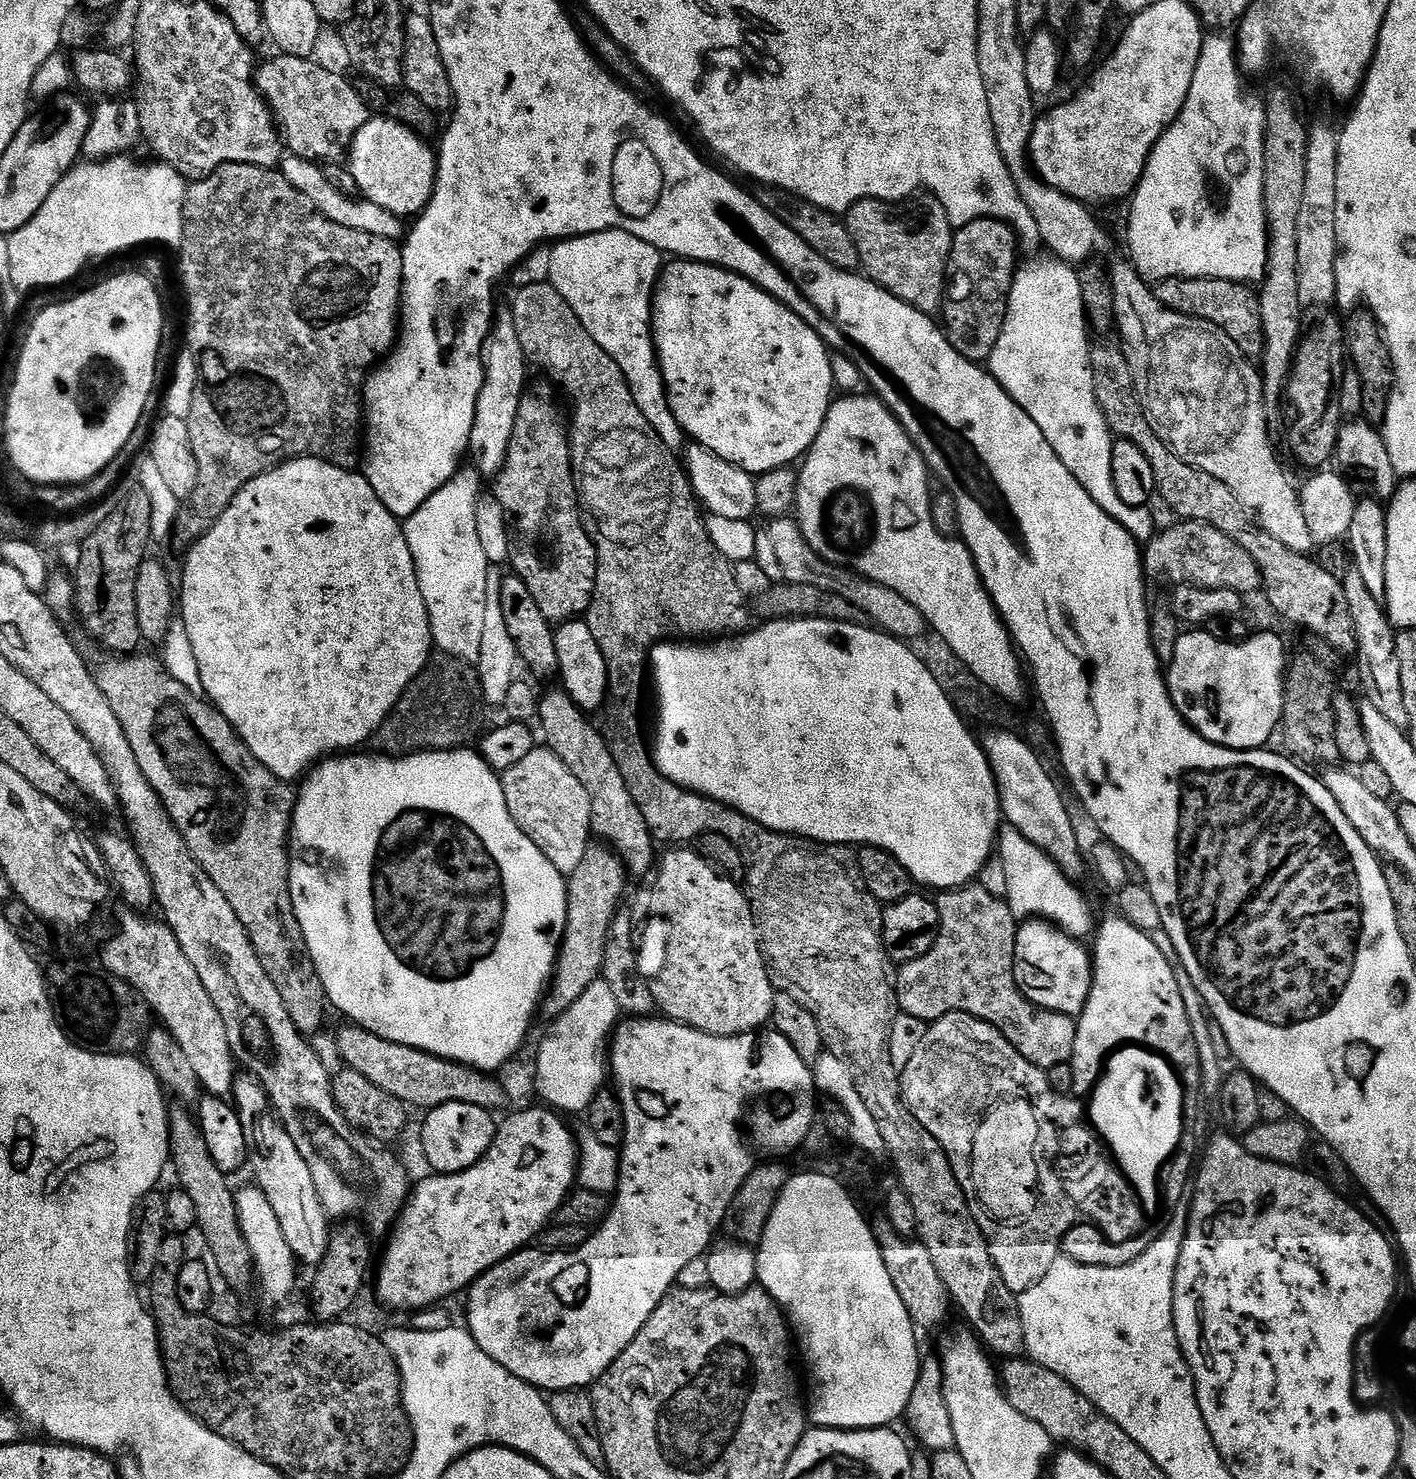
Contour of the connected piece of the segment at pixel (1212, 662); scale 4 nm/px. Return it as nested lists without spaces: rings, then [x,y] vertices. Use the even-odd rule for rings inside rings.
[[[1188,630],[1180,636],[1177,642],[1177,649],[1174,650],[1174,660],[1166,668],[1166,679],[1168,682],[1168,693],[1178,710],[1178,714],[1194,729],[1202,738],[1206,738],[1210,743],[1217,744],[1223,748],[1233,748],[1239,752],[1249,750],[1260,750],[1272,735],[1277,735],[1284,718],[1284,682],[1286,679],[1286,660],[1284,664],[1284,644],[1272,632],[1260,632],[1249,635],[1243,642],[1229,642],[1214,638],[1206,630]]]

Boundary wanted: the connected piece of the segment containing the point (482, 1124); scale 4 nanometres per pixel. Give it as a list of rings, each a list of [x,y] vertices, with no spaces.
[[[450,1102],[431,1109],[424,1120],[424,1129],[420,1132],[420,1144],[424,1147],[424,1156],[433,1173],[451,1174],[461,1172],[470,1166],[474,1166],[490,1150],[492,1139],[496,1136],[497,1121],[492,1121],[493,1113],[487,1108],[478,1106],[466,1106],[462,1102]]]

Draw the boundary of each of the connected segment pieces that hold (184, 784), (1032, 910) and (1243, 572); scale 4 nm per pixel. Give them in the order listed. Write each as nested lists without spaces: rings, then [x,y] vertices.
[[[88,638],[79,641],[78,647],[102,694],[106,694],[106,702],[110,702],[115,717],[122,722],[122,730],[126,730],[126,738],[130,738],[130,750],[134,750],[134,758],[138,758],[146,782],[154,786],[198,866],[202,866],[202,870],[210,874],[210,882],[226,894],[226,902],[230,902],[234,914],[238,914],[238,922],[242,922],[262,962],[262,970],[266,970],[270,982],[278,986],[278,994],[282,994],[282,1002],[286,1002],[294,1026],[298,1026],[302,1035],[315,1037],[315,1032],[324,1024],[324,983],[316,974],[290,894],[289,844],[297,789],[289,781],[270,774],[270,770],[250,754],[246,742],[228,719],[207,699],[196,697],[193,689],[178,682],[159,659],[141,654],[113,654]]]
[[[1007,823],[998,833],[998,859],[1006,870],[1006,899],[1017,921],[1039,918],[1056,925],[1067,936],[1093,935],[1094,920],[1092,924],[1092,908],[1087,898],[1046,853],[1038,850],[1028,838],[1022,838],[1022,834]]]
[[[1176,522],[1173,528],[1157,531],[1142,552],[1144,570],[1149,577],[1172,580],[1173,585],[1189,584],[1191,588],[1234,590],[1241,594],[1259,593],[1262,588],[1260,567],[1234,538],[1222,534],[1209,524]]]

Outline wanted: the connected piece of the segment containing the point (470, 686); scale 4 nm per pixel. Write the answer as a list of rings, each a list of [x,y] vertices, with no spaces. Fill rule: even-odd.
[[[433,655],[412,685],[404,691],[391,714],[384,719],[384,725],[376,731],[375,751],[403,758],[425,750],[463,748],[481,735],[480,719],[484,711],[486,705],[479,671],[453,656]]]

